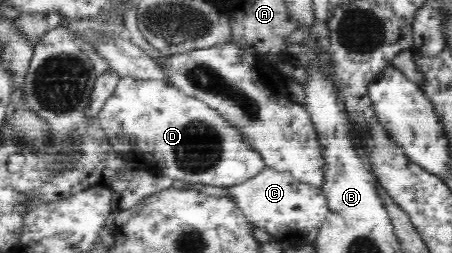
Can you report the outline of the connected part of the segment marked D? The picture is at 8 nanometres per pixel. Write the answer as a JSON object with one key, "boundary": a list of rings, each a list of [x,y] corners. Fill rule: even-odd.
{"boundary":[[[119,78],[114,93],[104,104],[98,120],[118,153],[128,155],[135,163],[147,159],[150,165],[155,165],[156,170],[171,179],[226,187],[256,177],[267,166],[262,154],[245,139],[240,128],[226,119],[216,108],[186,95],[178,86],[160,81]]]}

